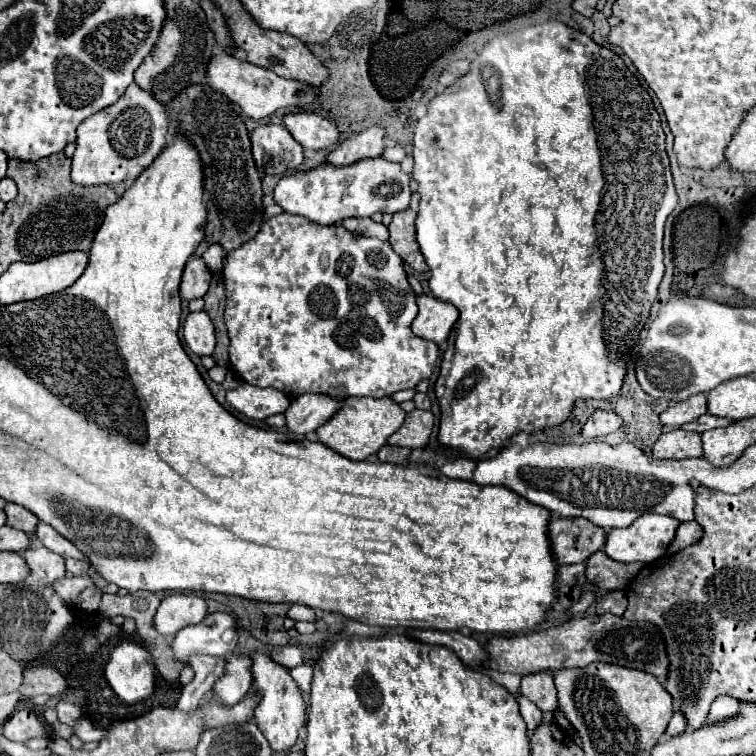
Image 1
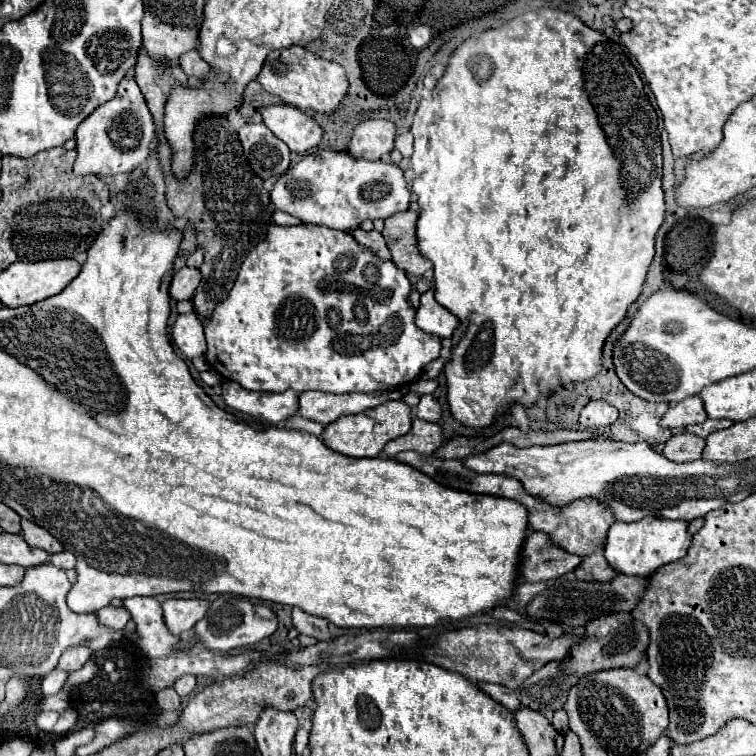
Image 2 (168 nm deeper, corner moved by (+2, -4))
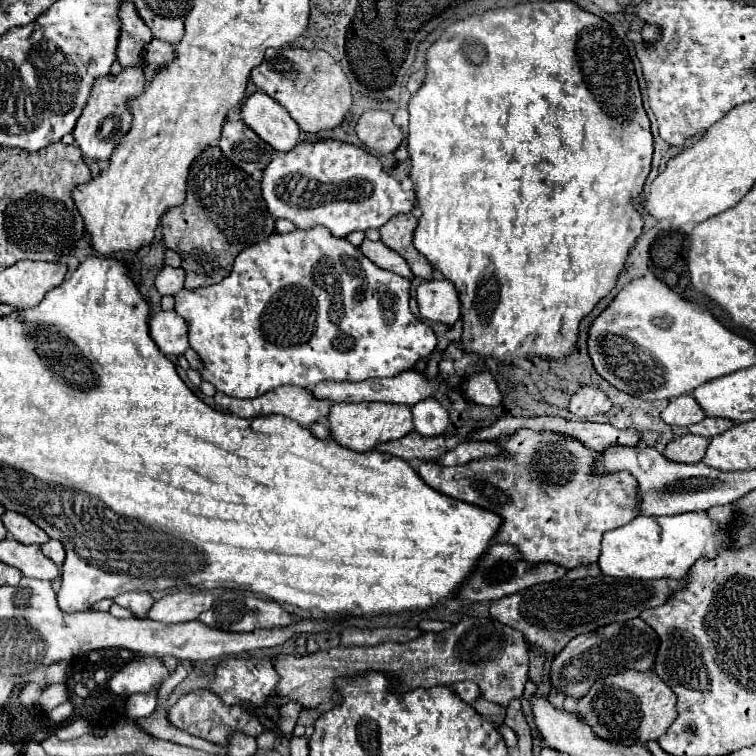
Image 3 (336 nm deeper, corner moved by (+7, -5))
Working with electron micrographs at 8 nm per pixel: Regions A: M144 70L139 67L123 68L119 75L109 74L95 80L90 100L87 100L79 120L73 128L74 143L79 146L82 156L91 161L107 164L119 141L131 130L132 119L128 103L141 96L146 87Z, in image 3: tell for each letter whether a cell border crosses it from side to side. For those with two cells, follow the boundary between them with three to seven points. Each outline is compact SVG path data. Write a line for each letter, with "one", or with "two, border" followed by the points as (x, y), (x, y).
A: one

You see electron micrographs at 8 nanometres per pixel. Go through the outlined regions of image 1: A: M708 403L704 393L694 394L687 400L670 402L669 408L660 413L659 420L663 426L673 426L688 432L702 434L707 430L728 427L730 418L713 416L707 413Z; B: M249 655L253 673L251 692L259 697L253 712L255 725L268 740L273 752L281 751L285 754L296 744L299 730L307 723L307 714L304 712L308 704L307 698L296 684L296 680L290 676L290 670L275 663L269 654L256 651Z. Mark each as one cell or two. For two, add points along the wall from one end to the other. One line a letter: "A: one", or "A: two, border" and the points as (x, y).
A: two, border (707, 413), (702, 413), (696, 419), (687, 421), (680, 427)
B: one

